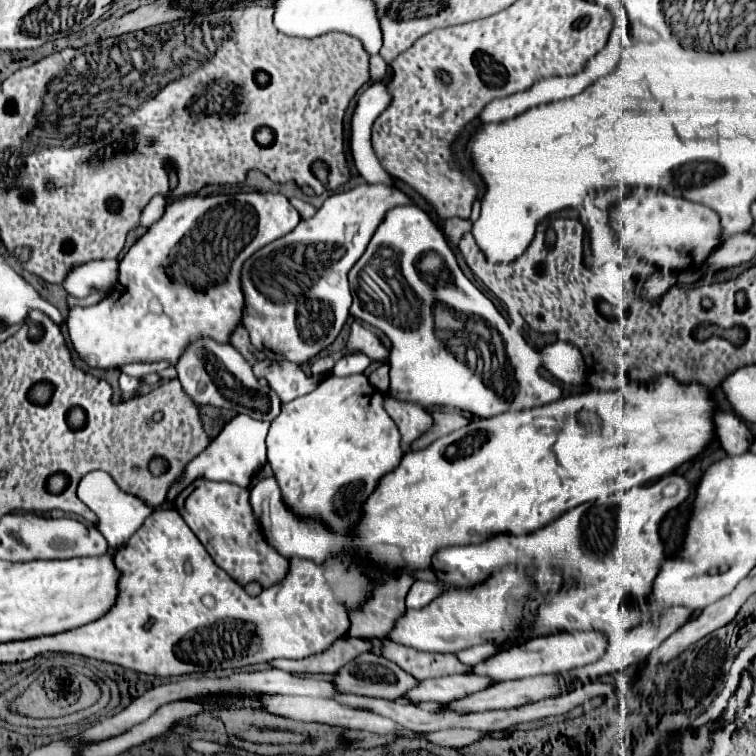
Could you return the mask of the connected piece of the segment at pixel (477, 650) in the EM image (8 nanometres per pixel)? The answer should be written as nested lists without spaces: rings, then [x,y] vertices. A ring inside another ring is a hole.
[[[474,646],[474,648],[458,652],[456,656],[460,662],[478,664],[478,662],[484,662],[486,658],[490,658],[490,654],[498,654],[498,648],[496,646]]]

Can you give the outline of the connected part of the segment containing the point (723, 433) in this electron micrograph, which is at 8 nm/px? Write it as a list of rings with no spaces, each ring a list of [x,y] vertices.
[[[720,410],[716,424],[718,424],[718,440],[728,454],[740,456],[740,454],[750,450],[754,436],[752,436],[752,432],[748,430],[748,426],[744,424],[742,418],[738,418],[732,412]]]

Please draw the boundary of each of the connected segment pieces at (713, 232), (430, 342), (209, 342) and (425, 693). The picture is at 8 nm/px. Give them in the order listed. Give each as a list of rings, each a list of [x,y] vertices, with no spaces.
[[[642,186],[632,188],[626,198],[610,208],[608,220],[614,238],[626,256],[640,258],[652,266],[668,270],[682,268],[684,262],[694,268],[704,266],[704,262],[720,246],[722,236],[718,212],[684,198],[668,198],[664,190],[646,190]]]
[[[396,206],[394,210],[388,210],[366,252],[350,270],[348,282],[352,290],[350,314],[380,328],[388,338],[392,338],[390,396],[418,402],[424,408],[446,404],[480,418],[526,408],[526,402],[520,400],[524,398],[524,380],[534,378],[536,366],[526,364],[524,360],[520,362],[520,352],[516,362],[514,348],[508,348],[510,340],[504,340],[516,338],[510,324],[464,276],[448,242],[442,242],[442,254],[436,256],[436,226],[428,214],[414,214],[414,206]]]
[[[196,338],[186,346],[182,358],[176,364],[178,380],[184,392],[198,404],[234,410],[256,420],[272,422],[280,414],[280,398],[270,386],[260,386],[248,360],[232,344],[214,342],[214,338]]]
[[[466,672],[466,674],[424,680],[414,690],[410,690],[406,696],[412,702],[424,702],[424,700],[454,702],[458,698],[466,698],[470,694],[486,690],[486,686],[492,686],[492,684],[494,684],[494,680],[490,680],[490,678],[482,678],[478,674]]]

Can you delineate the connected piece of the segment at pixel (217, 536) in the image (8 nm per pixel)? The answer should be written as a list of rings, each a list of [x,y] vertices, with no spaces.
[[[198,478],[174,500],[174,508],[182,514],[184,522],[204,544],[214,562],[242,586],[256,580],[264,588],[268,588],[284,578],[288,560],[266,542],[262,524],[258,522],[258,516],[250,506],[248,490],[230,482],[212,482]]]

